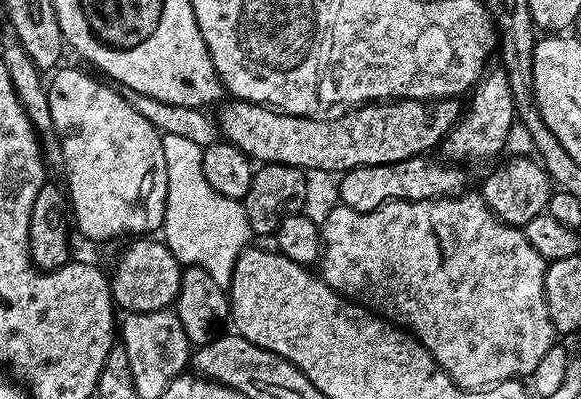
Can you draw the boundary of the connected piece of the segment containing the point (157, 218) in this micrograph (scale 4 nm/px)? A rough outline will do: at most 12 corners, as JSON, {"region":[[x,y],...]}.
{"region":[[92,72],[48,82],[67,196],[97,237],[165,224],[162,134]]}

